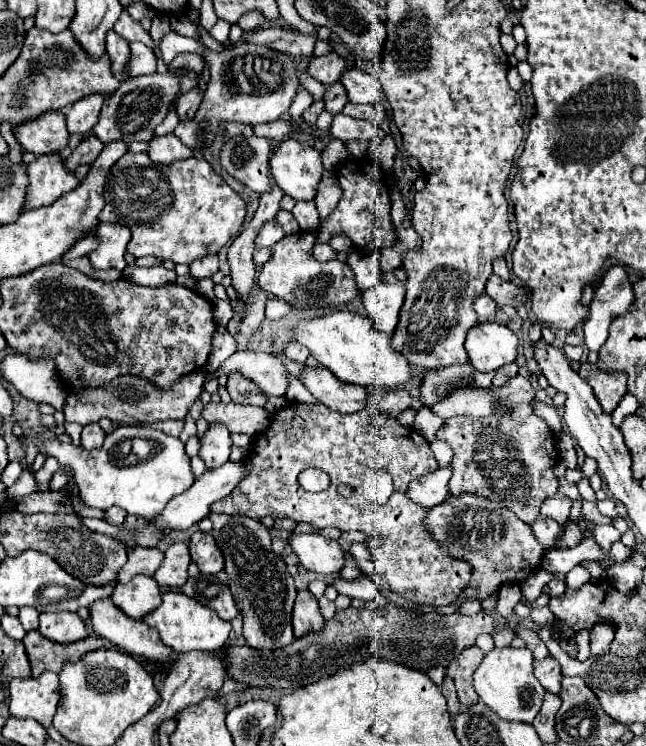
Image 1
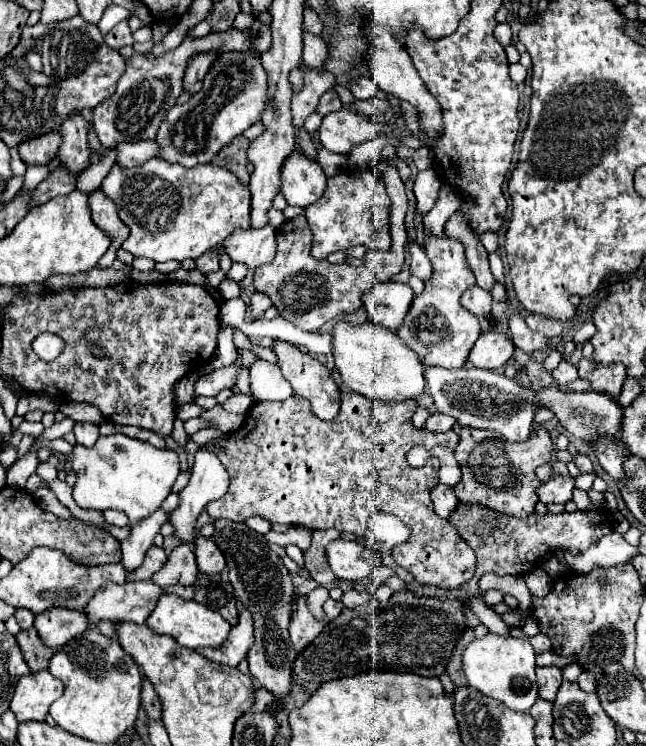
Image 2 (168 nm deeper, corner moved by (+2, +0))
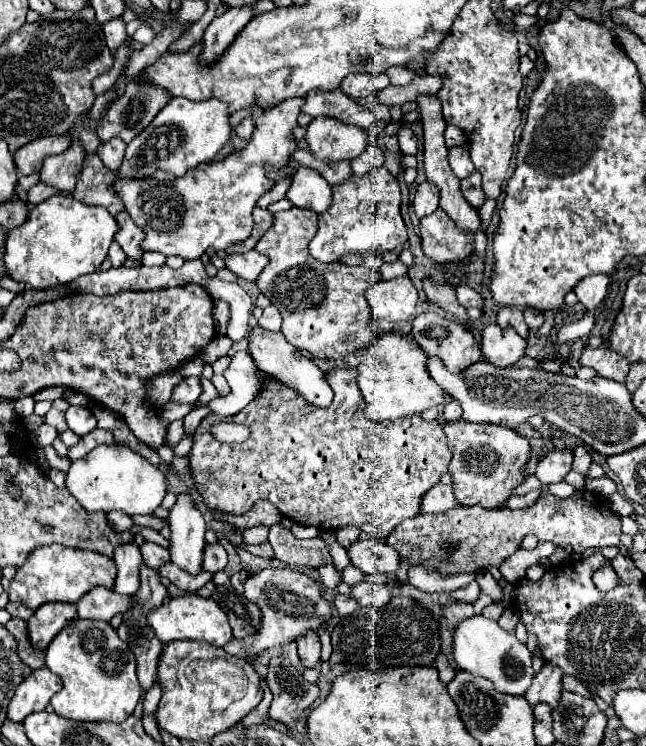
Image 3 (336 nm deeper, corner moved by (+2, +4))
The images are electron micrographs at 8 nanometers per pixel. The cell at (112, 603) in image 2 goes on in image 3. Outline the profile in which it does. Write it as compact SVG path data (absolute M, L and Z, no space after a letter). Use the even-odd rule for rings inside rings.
M99 586L97 590L89 590L89 594L85 594L75 606L79 618L111 620L117 612L123 614L129 610L129 606L133 606L133 598L125 598L115 590Z

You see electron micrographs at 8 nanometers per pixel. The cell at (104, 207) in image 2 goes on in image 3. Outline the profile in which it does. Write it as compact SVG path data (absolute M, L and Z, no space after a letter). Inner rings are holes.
M87 154L81 174L77 178L77 186L71 196L83 204L103 206L111 214L117 214L123 208L123 200L115 192L113 184L115 184L115 174L111 170L105 170L97 154Z

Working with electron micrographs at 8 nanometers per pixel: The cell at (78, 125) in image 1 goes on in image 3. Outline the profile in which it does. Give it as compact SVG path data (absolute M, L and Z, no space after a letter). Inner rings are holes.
M73 138L73 144L67 152L63 152L59 156L45 158L43 168L39 172L41 182L57 188L59 192L71 194L73 186L77 182L77 170L81 170L83 158L85 158L85 150L79 144L79 140Z

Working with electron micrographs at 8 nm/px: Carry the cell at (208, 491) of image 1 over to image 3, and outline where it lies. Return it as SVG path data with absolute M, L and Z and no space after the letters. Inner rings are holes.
M135 542L117 546L113 562L117 566L117 580L113 590L117 590L117 594L133 596L139 590L139 566L143 562L139 546Z

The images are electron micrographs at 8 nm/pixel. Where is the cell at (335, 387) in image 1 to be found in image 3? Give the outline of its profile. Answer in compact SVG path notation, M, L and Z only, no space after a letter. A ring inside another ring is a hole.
M259 324L251 330L249 334L249 348L247 352L251 354L251 358L255 360L255 364L267 372L269 376L275 376L277 380L285 382L287 386L291 386L293 390L301 392L301 396L305 396L307 402L319 406L319 408L325 408L329 406L329 402L333 400L333 390L331 386L325 382L325 372L321 372L313 360L305 358L301 354L301 350L297 350L295 346L291 346L285 336L281 332L269 332L265 328L261 328Z

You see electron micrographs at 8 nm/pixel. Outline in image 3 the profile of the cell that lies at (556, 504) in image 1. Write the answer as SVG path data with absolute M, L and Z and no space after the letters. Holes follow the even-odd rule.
M569 446L567 448L553 448L537 462L535 476L543 484L561 482L565 478L565 474L571 470L571 462L573 462L573 450Z

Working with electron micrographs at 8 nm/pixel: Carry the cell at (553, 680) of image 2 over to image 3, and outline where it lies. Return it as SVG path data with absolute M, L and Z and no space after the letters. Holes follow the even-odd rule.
M547 662L541 668L541 672L533 676L533 682L525 692L527 702L531 706L535 706L539 702L545 702L549 706L557 706L559 698L561 698L561 690L563 690L561 678L563 678L563 670L557 668L555 664Z

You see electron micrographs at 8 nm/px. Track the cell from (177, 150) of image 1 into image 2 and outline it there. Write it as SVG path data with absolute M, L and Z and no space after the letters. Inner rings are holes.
M143 140L143 142L123 142L121 146L117 146L117 164L125 166L125 168L133 168L133 166L141 166L145 162L149 162L151 158L157 158L157 154L161 154L161 148L157 144L157 140Z

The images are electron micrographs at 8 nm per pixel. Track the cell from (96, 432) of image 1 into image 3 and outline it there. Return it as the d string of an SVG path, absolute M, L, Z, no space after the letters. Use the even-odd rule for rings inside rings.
M69 406L69 410L65 412L65 418L67 418L67 426L79 436L89 434L97 426L93 412L85 406Z

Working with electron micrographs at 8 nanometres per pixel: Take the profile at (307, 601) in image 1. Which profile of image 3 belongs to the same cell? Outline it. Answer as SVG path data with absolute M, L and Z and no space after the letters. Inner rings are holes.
M309 632L297 640L299 646L299 658L305 668L313 668L321 660L321 642L317 632Z

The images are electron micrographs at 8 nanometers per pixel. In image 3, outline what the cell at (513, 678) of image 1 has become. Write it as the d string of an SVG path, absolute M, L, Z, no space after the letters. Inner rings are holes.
M481 614L459 620L453 632L453 660L461 670L469 670L471 674L481 674L491 680L497 690L505 694L523 696L533 680L531 654L525 644L521 644L515 634L503 630L495 620L485 618Z

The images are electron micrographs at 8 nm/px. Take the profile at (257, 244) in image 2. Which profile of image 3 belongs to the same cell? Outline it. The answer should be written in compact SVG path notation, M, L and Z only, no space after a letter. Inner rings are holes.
M249 250L245 254L231 254L225 258L227 268L247 282L255 282L263 268L269 264L269 258L259 254L257 250Z

